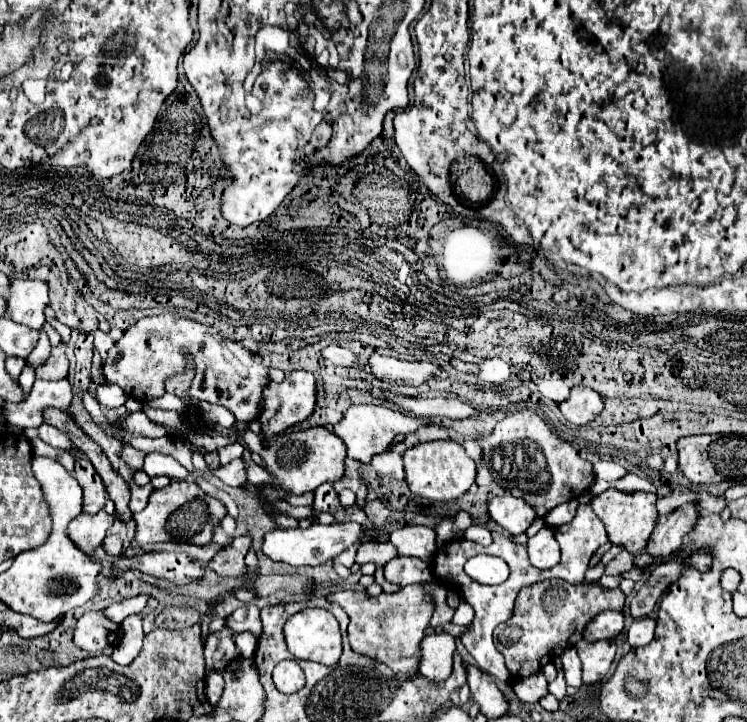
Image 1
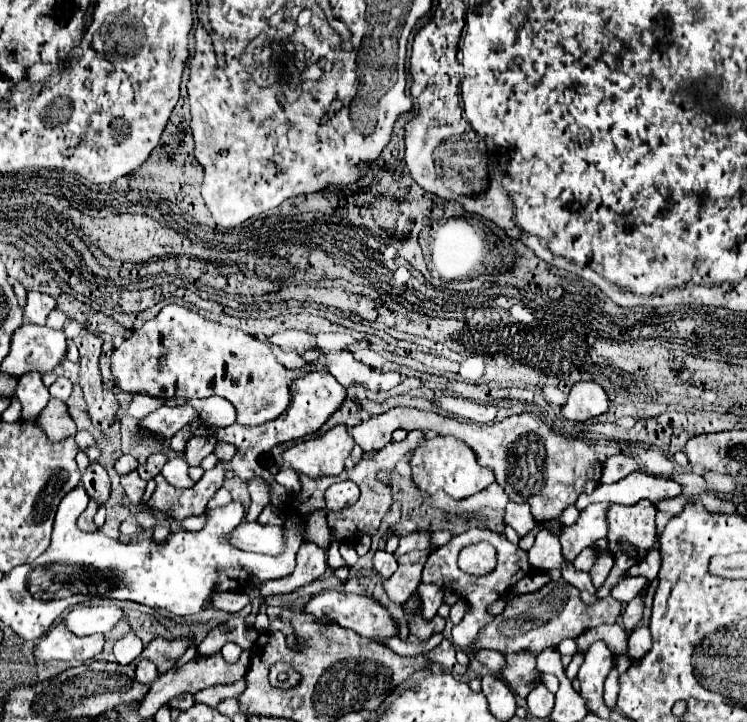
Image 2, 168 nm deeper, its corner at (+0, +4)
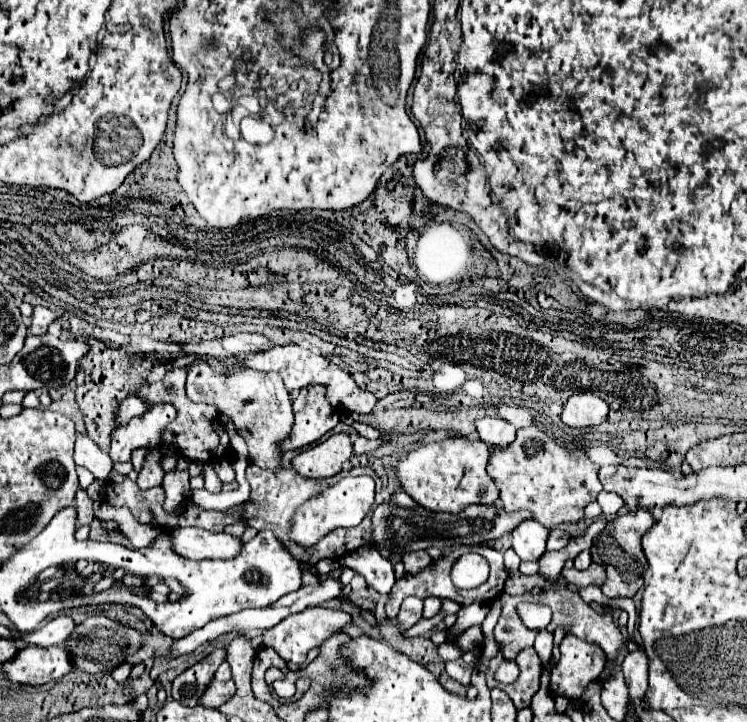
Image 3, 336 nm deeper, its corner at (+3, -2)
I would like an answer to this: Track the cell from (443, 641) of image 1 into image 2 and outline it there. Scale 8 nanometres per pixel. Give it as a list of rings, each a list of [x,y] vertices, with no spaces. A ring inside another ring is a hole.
[[[433,634],[429,640],[425,642],[405,642],[397,636],[383,640],[385,646],[389,646],[393,652],[397,652],[399,656],[417,656],[417,654],[427,654],[429,650],[433,650],[435,646],[439,646],[439,642],[443,640],[443,634]]]

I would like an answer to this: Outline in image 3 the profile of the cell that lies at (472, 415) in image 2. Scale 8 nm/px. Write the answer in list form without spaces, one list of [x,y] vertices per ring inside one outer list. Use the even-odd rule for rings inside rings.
[[[490,416],[478,418],[476,428],[480,432],[482,442],[486,442],[488,446],[500,446],[500,448],[506,448],[512,442],[512,440],[504,440],[508,438],[504,434],[516,434],[516,428],[510,422],[502,418],[490,418]],[[498,432],[502,432],[502,436],[498,436]]]

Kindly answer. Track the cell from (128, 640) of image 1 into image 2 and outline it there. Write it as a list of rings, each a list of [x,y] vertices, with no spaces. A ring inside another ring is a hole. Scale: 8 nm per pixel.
[[[133,632],[125,634],[121,640],[115,642],[115,658],[119,664],[135,662],[141,656],[141,652],[143,652],[143,644]]]

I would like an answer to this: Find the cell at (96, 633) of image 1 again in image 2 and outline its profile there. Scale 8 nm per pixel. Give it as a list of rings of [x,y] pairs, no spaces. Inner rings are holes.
[[[55,624],[35,646],[33,654],[39,662],[67,662],[67,660],[91,660],[103,650],[103,634],[75,636],[65,626]]]

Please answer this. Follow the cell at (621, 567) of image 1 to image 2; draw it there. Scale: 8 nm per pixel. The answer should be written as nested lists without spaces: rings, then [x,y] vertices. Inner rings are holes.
[[[599,552],[597,558],[595,558],[595,562],[593,562],[593,566],[591,566],[591,570],[589,570],[595,588],[601,588],[601,584],[603,584],[603,580],[607,578],[611,566],[613,566],[613,558],[611,558],[611,554],[607,554],[607,552]]]

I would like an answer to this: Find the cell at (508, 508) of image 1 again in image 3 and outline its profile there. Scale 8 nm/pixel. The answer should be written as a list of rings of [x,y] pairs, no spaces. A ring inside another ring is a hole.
[[[524,520],[512,532],[512,548],[522,560],[536,560],[546,552],[548,530],[544,530],[534,520]]]

